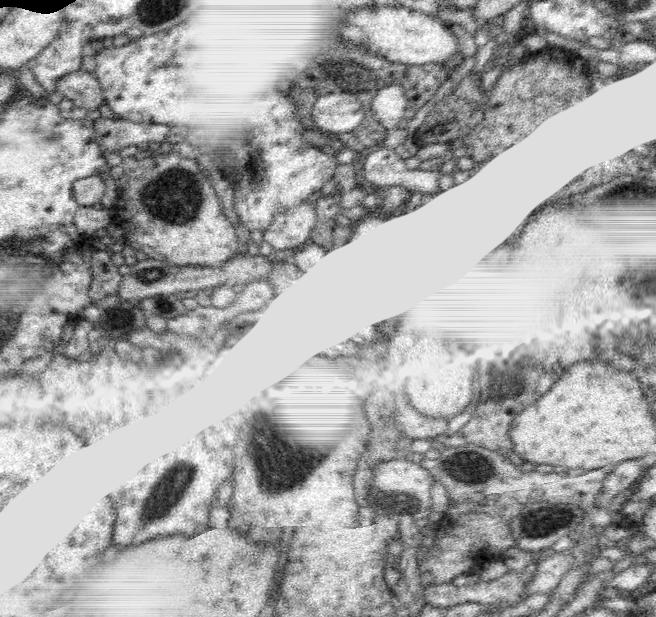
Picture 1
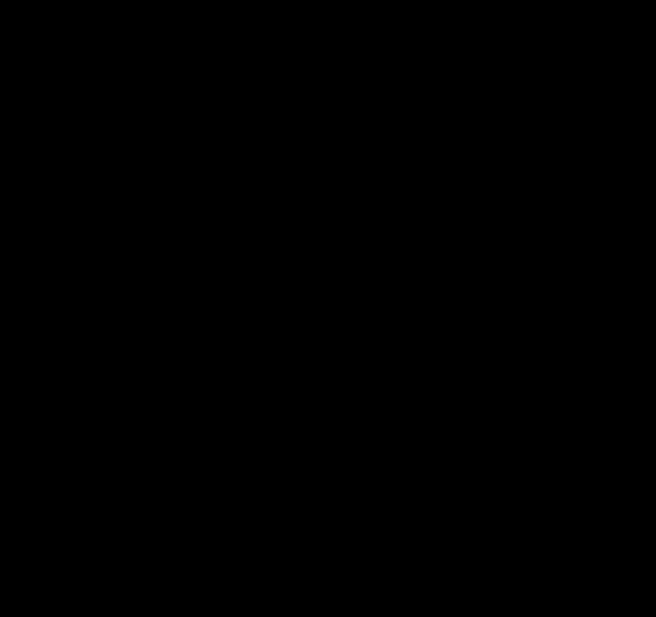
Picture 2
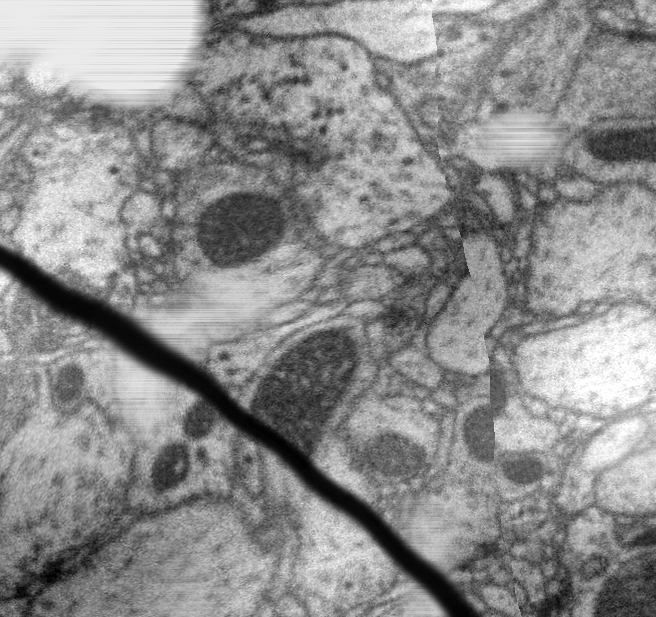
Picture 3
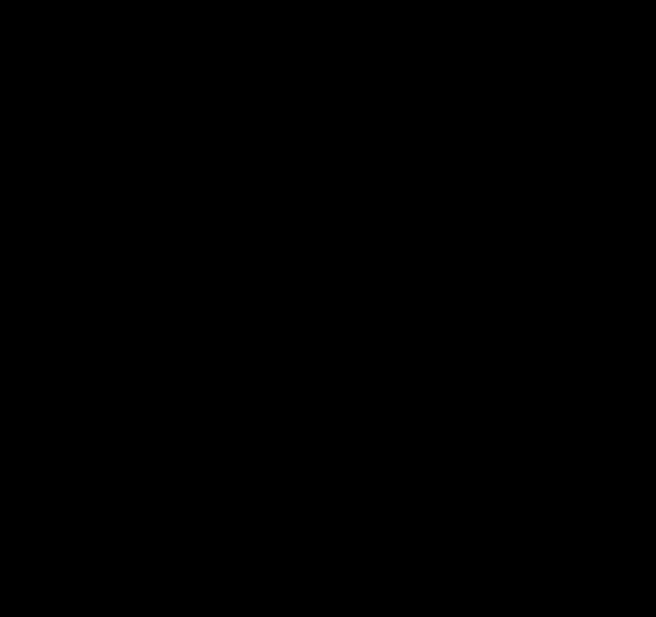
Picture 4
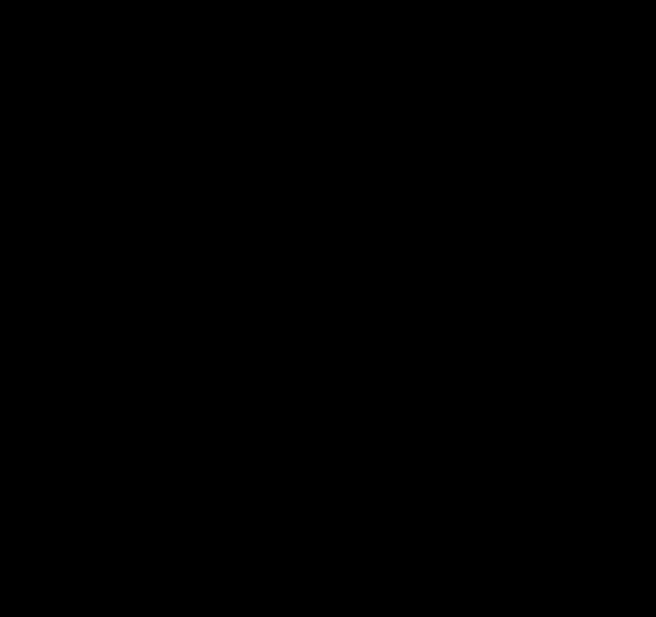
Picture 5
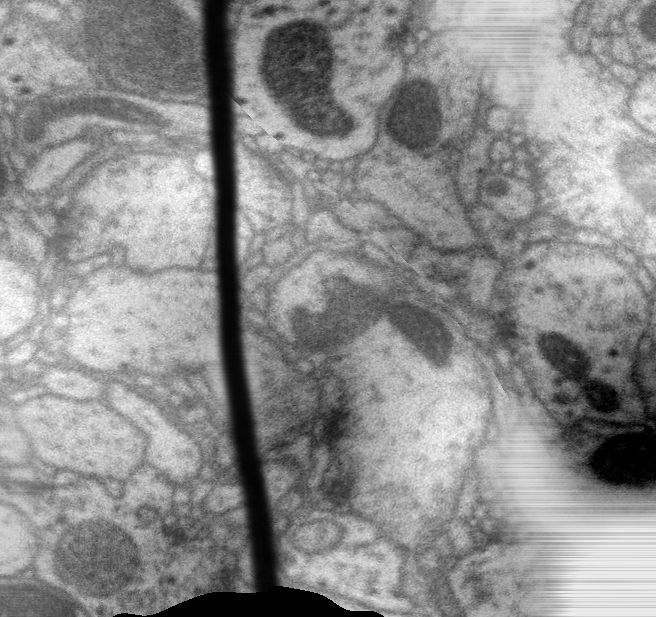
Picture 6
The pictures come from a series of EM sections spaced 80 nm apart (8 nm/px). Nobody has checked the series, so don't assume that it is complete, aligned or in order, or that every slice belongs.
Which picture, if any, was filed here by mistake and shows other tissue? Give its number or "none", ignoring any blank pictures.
none

